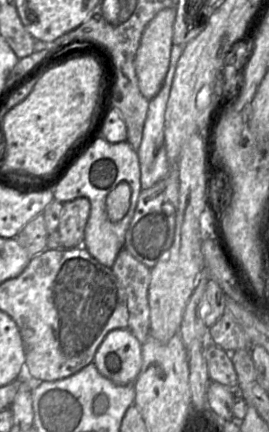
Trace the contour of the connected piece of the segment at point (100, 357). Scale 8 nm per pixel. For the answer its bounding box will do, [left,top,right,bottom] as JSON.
[93,328,142,385]

